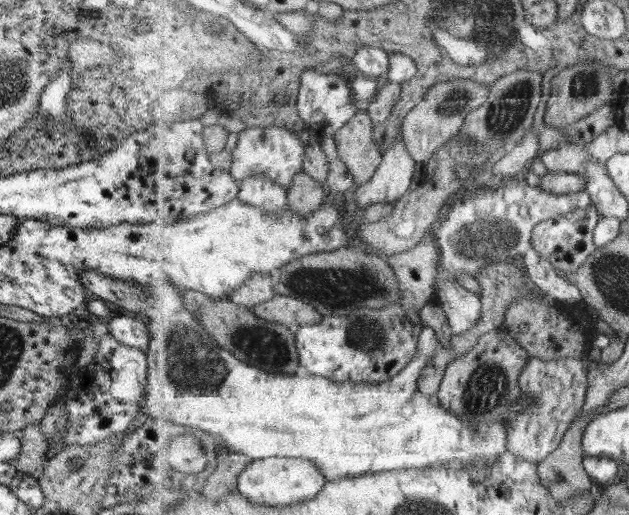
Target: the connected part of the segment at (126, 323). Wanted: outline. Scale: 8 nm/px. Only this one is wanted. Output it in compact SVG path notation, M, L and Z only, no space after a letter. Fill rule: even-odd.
M122 314L112 318L107 323L107 330L118 343L146 350L149 342L147 326L132 315Z

